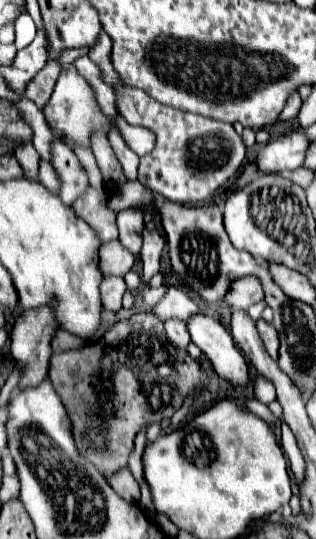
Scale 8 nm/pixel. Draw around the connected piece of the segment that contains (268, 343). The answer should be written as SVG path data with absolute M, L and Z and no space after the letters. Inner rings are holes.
M257 320L255 326L257 326L257 332L259 332L259 336L261 336L263 344L265 344L265 350L269 352L269 356L271 356L273 360L277 360L277 350L279 350L277 330L275 330L271 324L267 324L265 320Z

